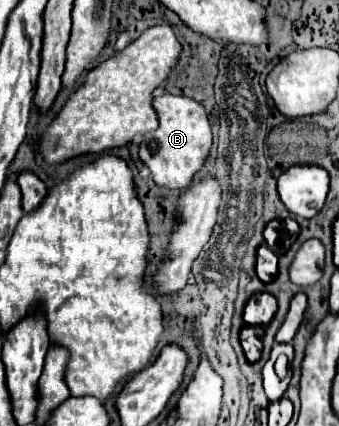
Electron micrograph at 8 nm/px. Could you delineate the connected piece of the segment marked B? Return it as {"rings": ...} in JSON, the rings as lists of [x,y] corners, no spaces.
{"rings":[[[158,95],[154,97],[154,107],[158,111],[160,127],[142,137],[140,159],[152,171],[154,181],[166,189],[186,189],[192,185],[194,175],[204,167],[210,147],[212,147],[212,129],[202,103],[190,97],[178,95]]]}

